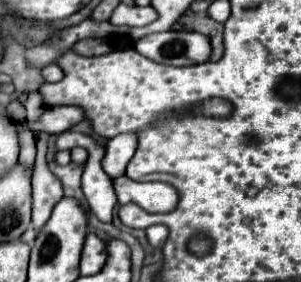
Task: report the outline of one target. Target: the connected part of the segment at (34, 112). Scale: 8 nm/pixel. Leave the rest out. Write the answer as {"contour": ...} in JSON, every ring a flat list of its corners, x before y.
{"contour":[[32,91,30,95,28,95,28,101,26,101,26,121,28,123,36,123,38,119,40,119,40,115,44,113,44,105,42,105,42,95,40,95,40,91]]}

